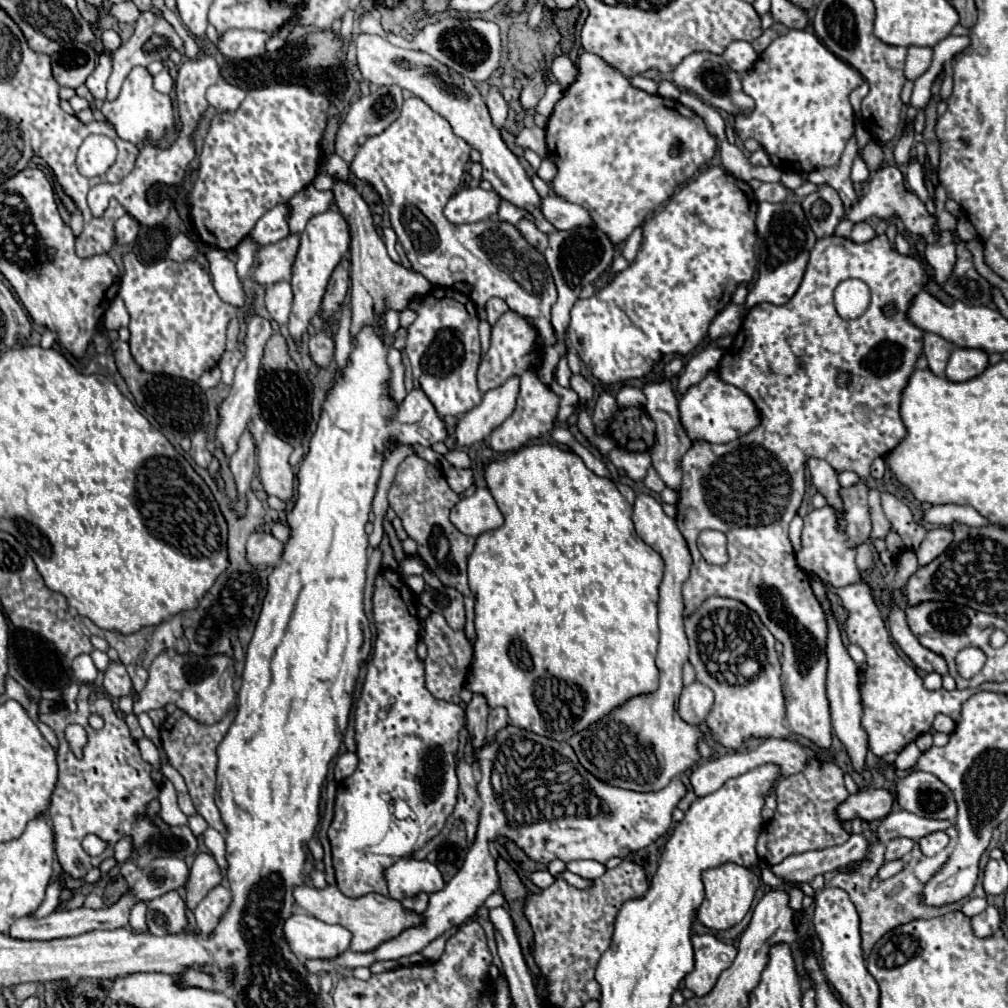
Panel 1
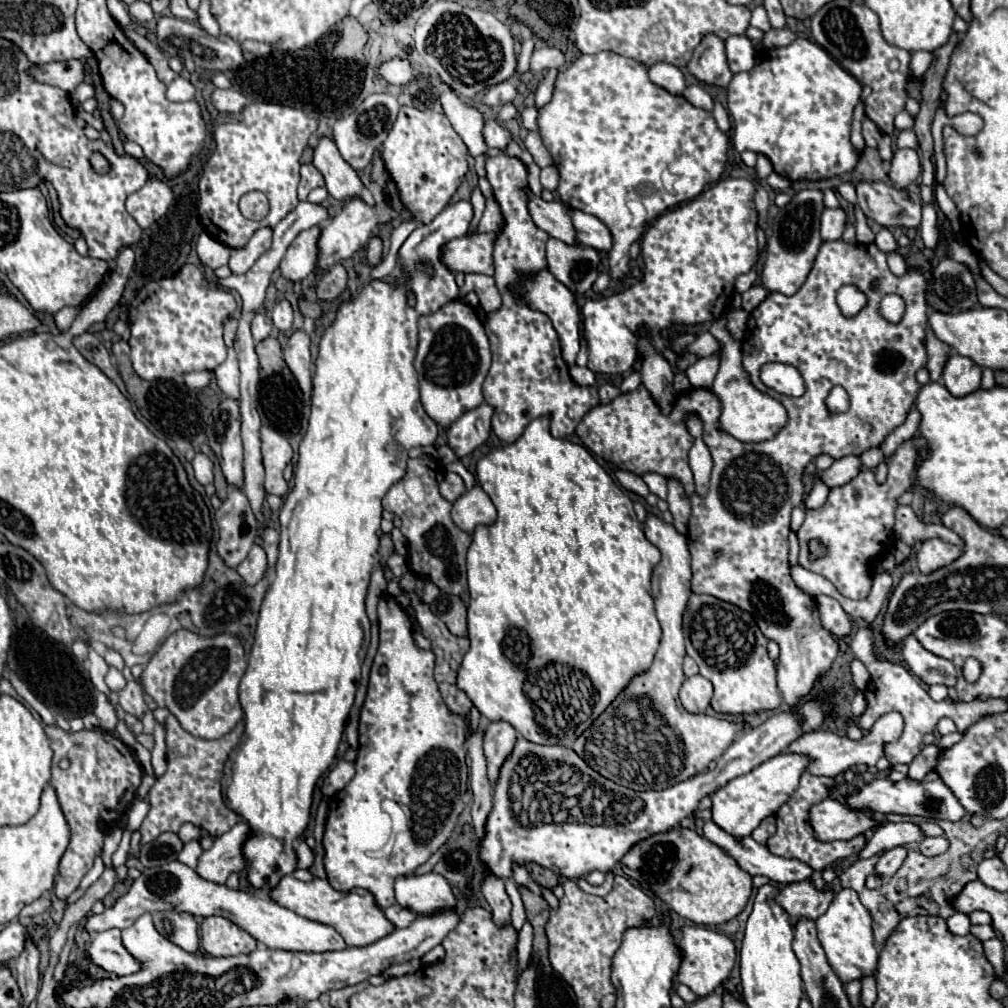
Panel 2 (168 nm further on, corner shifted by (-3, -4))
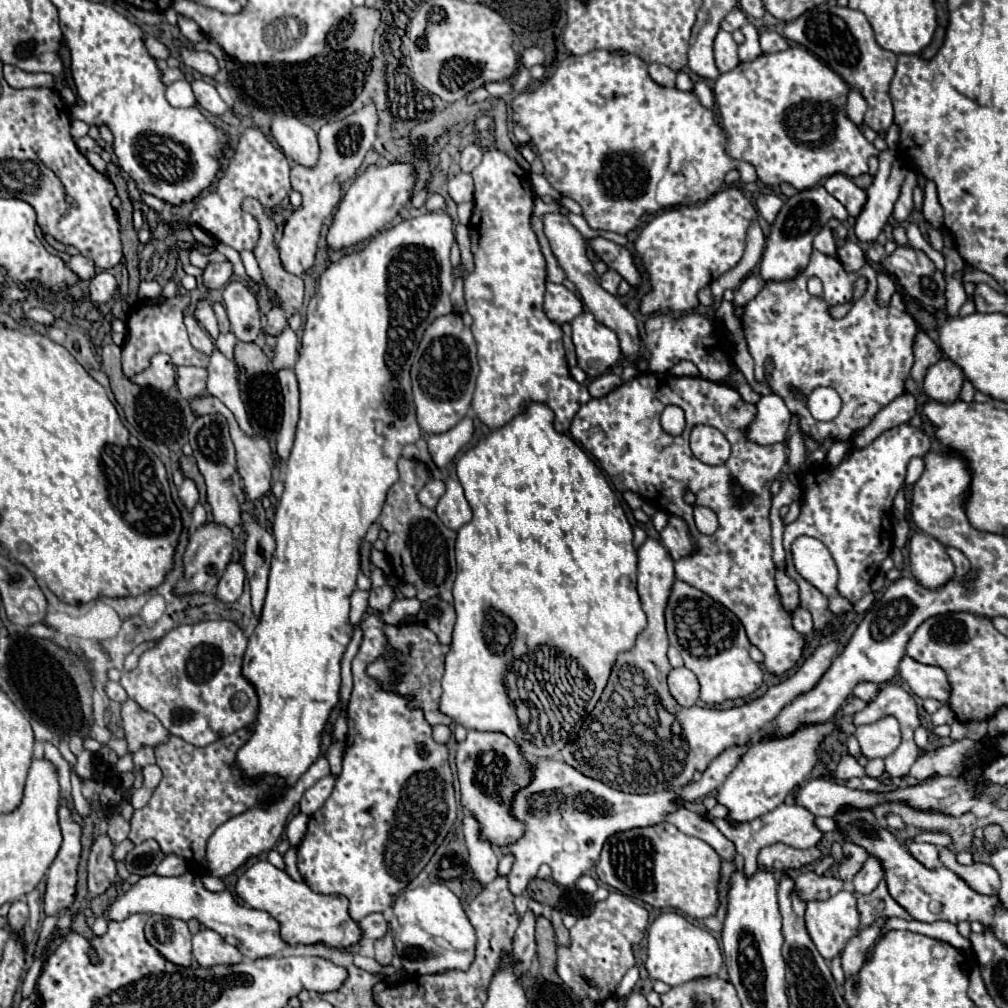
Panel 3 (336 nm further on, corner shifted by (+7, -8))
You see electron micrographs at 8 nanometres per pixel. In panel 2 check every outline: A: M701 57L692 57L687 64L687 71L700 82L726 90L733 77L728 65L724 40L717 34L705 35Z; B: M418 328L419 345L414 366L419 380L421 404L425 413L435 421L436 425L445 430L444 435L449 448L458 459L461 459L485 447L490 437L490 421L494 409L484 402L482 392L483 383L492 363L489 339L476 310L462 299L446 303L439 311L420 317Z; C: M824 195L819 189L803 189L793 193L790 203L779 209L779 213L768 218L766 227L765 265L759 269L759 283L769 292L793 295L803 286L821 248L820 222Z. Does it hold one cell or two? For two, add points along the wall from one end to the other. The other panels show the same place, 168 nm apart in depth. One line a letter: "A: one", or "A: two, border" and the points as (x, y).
A: one
B: two, border (484, 402), (467, 410), (444, 429)
C: one

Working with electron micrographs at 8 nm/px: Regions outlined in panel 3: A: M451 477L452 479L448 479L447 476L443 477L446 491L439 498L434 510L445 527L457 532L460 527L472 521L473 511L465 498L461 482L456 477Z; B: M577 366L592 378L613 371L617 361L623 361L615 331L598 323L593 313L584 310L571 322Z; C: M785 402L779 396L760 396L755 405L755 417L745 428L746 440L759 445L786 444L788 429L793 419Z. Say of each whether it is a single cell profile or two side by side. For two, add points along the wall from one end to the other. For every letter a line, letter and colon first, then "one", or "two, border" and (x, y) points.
A: one
B: one
C: one

